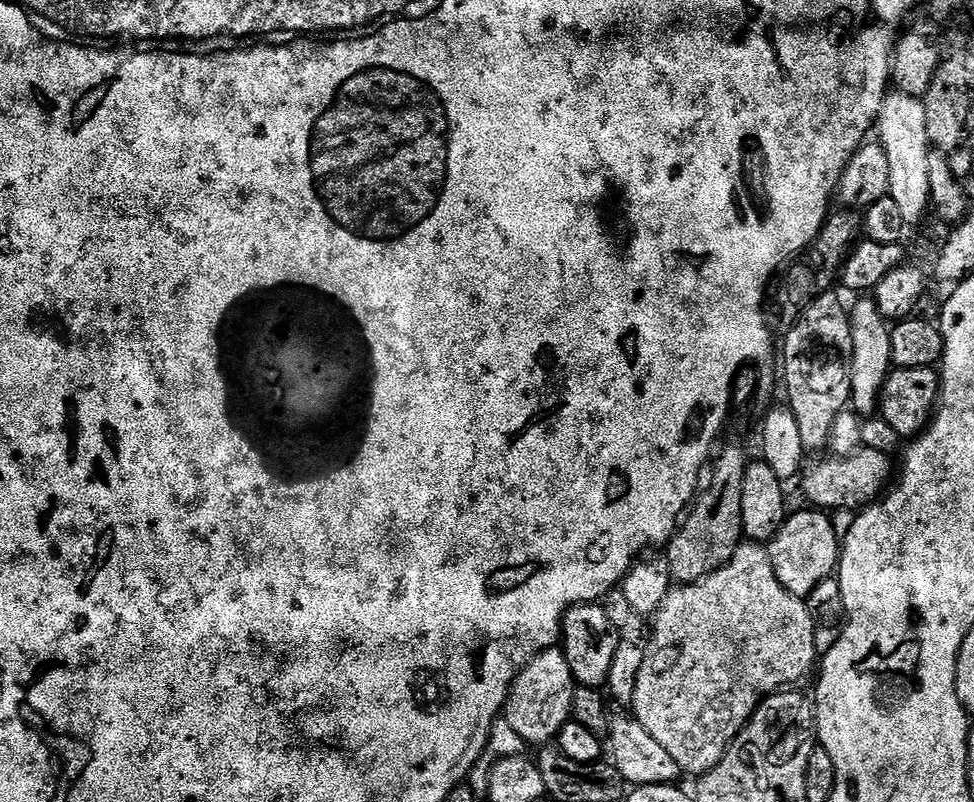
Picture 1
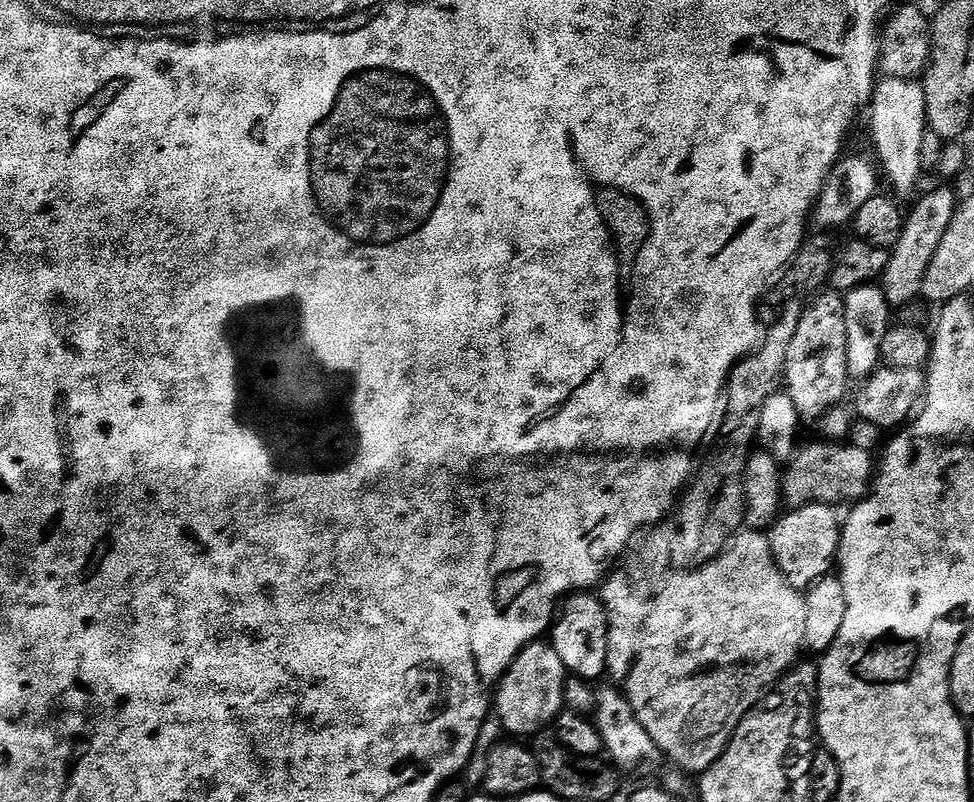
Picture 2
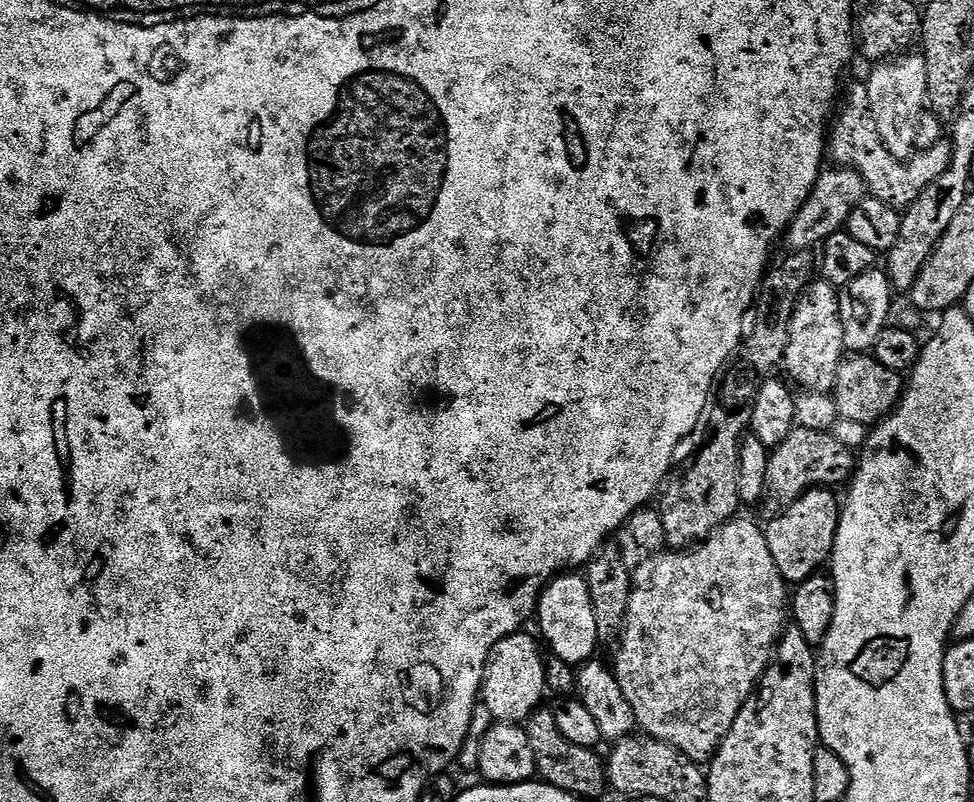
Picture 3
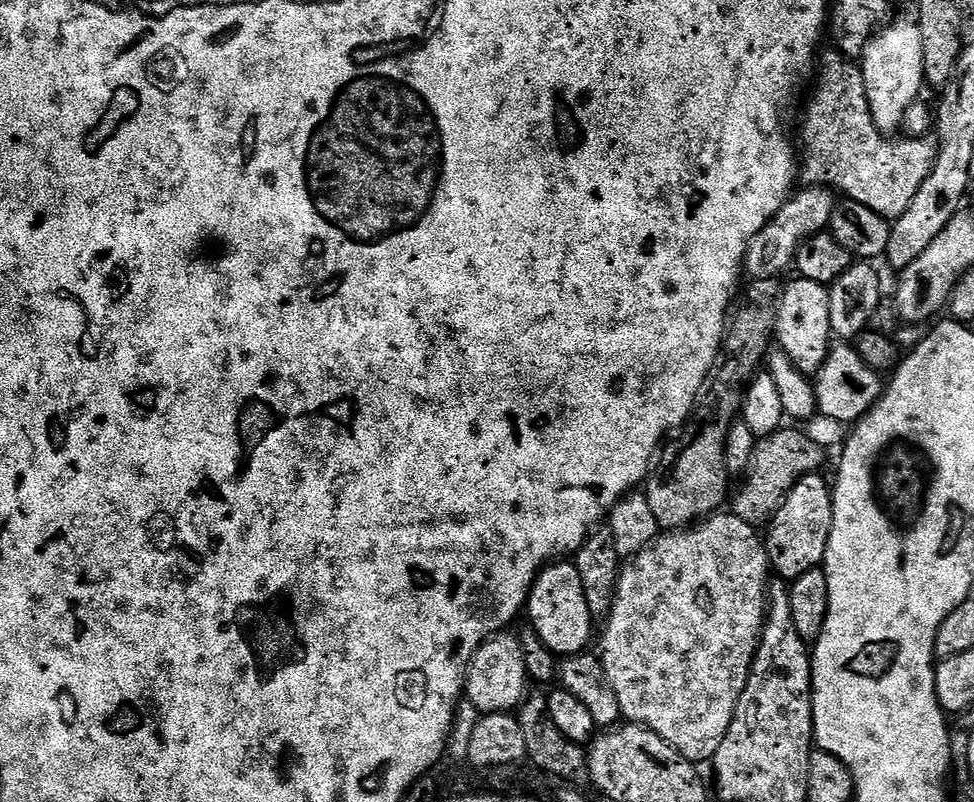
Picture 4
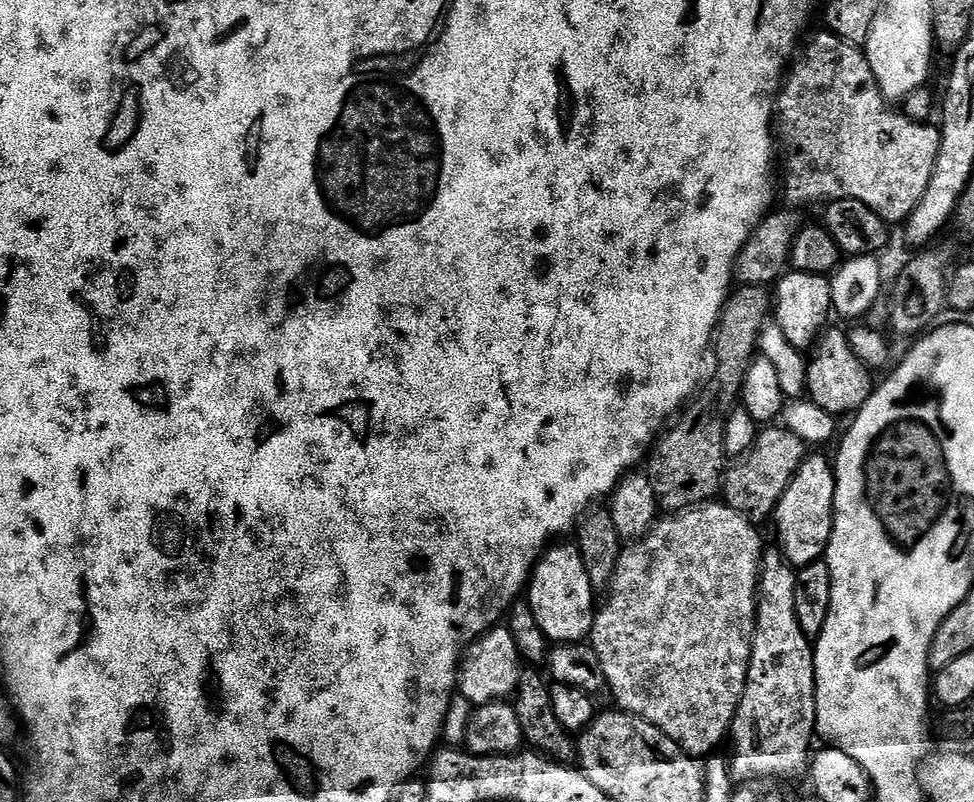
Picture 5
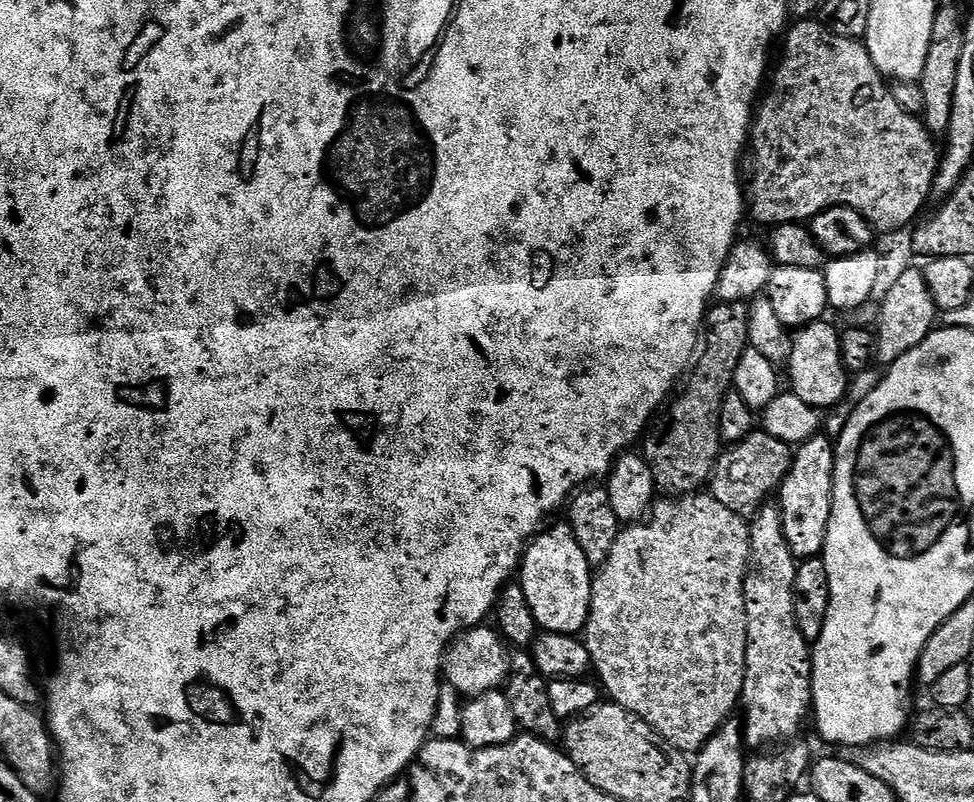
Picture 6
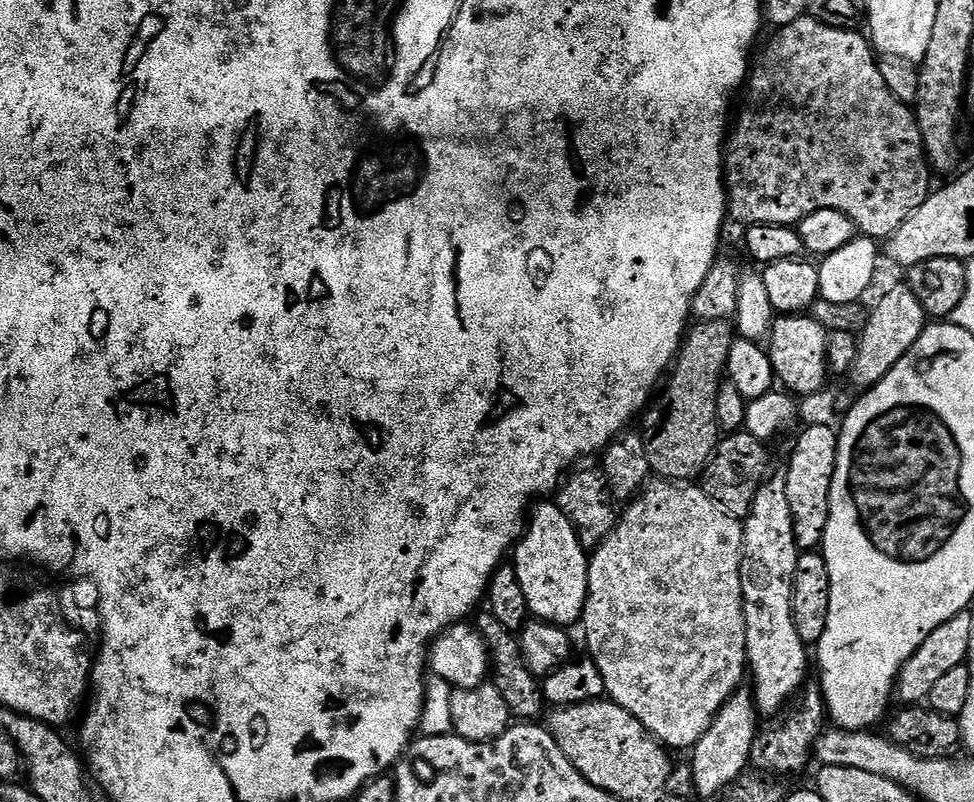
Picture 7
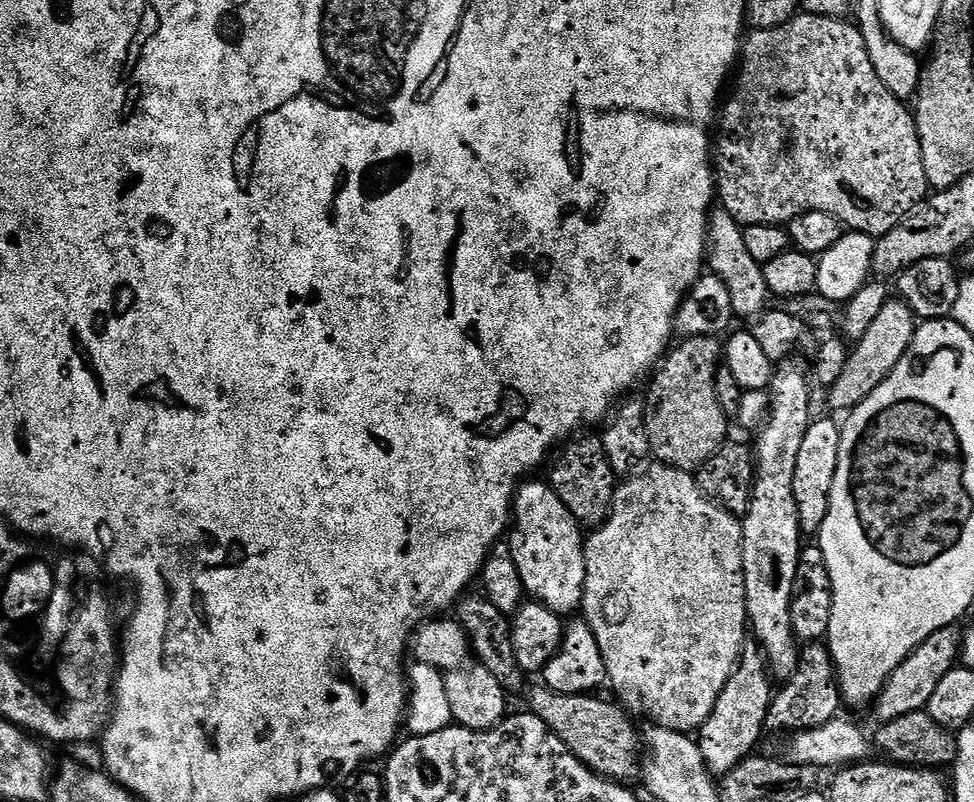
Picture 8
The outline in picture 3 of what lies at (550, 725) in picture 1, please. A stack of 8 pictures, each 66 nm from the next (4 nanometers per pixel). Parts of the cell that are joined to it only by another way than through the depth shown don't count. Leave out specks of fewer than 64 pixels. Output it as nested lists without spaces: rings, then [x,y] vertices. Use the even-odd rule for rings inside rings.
[[[521,630],[513,636],[499,640],[492,648],[492,655],[484,670],[482,703],[490,710],[493,721],[502,724],[520,724],[527,721],[545,703],[544,696],[546,697],[548,687],[544,669],[546,656],[537,637],[527,636],[526,633],[527,631]]]

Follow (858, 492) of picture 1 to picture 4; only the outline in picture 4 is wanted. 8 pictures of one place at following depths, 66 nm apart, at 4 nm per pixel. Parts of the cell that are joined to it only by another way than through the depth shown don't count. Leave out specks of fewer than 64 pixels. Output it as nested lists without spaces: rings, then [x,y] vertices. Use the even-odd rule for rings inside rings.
[[[781,426],[778,431],[763,437],[756,445],[756,453],[752,456],[752,466],[746,473],[748,481],[737,492],[735,489],[734,495],[730,500],[732,515],[742,518],[742,522],[753,526],[767,526],[771,524],[772,515],[784,505],[785,496],[796,485],[797,480],[801,480],[803,476],[811,476],[821,471],[820,467],[823,466],[824,456],[826,456],[825,449],[820,448],[814,442],[814,438],[808,436],[807,431],[800,429],[799,432],[796,428],[788,427]]]

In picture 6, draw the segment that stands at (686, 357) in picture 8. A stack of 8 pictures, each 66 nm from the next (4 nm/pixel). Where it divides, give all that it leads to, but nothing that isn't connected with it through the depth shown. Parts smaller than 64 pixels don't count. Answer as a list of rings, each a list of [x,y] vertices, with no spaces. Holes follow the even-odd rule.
[[[745,301],[729,304],[716,302],[711,305],[706,316],[706,331],[702,336],[703,351],[699,353],[687,377],[688,389],[685,390],[684,396],[675,397],[676,405],[672,408],[673,416],[668,420],[668,429],[663,432],[662,429],[653,427],[643,437],[643,458],[653,471],[657,489],[665,497],[675,498],[699,493],[703,489],[700,487],[703,484],[705,487],[706,484],[705,474],[711,473],[716,457],[722,451],[718,414],[722,398],[732,388],[738,358],[750,347],[748,309],[749,305]],[[700,472],[704,472],[704,476]]]

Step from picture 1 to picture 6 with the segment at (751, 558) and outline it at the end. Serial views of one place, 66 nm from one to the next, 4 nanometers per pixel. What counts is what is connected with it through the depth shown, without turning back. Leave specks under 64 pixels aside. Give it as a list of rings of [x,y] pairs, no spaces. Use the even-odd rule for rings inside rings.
[[[689,494],[686,496],[677,496],[675,498],[660,498],[655,501],[646,518],[640,520],[639,523],[629,523],[627,526],[621,527],[618,538],[614,542],[614,550],[610,550],[610,556],[606,558],[606,562],[602,567],[595,569],[592,577],[592,609],[588,615],[588,621],[582,633],[582,639],[585,646],[590,650],[590,658],[592,659],[592,667],[595,675],[598,677],[599,683],[602,685],[603,691],[610,695],[611,703],[621,704],[626,710],[630,710],[638,718],[642,718],[646,723],[654,729],[655,732],[666,742],[670,742],[680,752],[685,754],[695,754],[700,748],[716,733],[722,725],[733,715],[732,712],[737,711],[738,705],[741,703],[744,695],[744,671],[746,670],[746,646],[748,645],[748,627],[746,626],[746,606],[744,605],[744,576],[748,573],[748,559],[752,553],[752,529],[749,521],[745,517],[734,514],[734,510],[726,510],[726,506],[722,506],[722,502],[718,502],[711,494]]]

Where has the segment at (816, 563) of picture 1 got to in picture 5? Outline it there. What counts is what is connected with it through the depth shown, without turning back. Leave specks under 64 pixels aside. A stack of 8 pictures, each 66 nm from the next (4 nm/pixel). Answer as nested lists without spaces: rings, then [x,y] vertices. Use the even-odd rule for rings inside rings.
[[[809,454],[802,466],[794,474],[790,486],[782,494],[774,513],[776,520],[776,540],[778,550],[784,559],[799,570],[821,559],[828,551],[832,537],[834,519],[834,494],[836,493],[836,474],[831,459]]]

